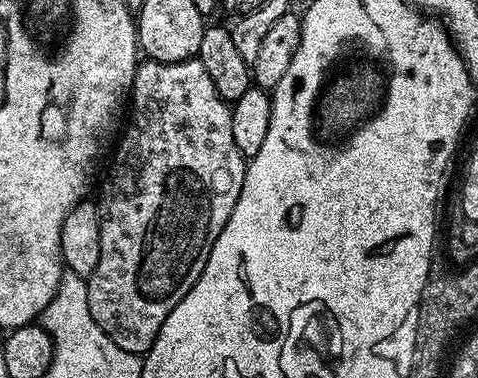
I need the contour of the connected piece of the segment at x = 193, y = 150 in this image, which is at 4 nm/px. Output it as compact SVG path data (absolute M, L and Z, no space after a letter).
M190 59L179 63L142 60L133 76L131 104L127 109L127 117L128 113L129 122L125 125L125 134L122 135L121 142L118 143L117 150L113 153L113 166L110 167L109 174L106 175L105 182L101 185L101 201L99 200L97 205L97 214L101 217L99 219L99 231L101 232L99 263L93 274L87 278L87 307L91 311L91 319L95 319L95 323L99 323L99 327L103 327L103 331L109 338L119 347L123 347L123 351L144 355L155 343L155 339L159 335L159 327L163 327L169 312L181 302L183 295L187 295L187 291L191 291L191 287L195 287L199 275L203 275L203 267L211 255L211 247L215 247L215 239L219 239L241 194L247 158L235 147L235 143L231 139L230 102L223 100L219 91L215 91L211 77L207 75L203 63L199 60Z

